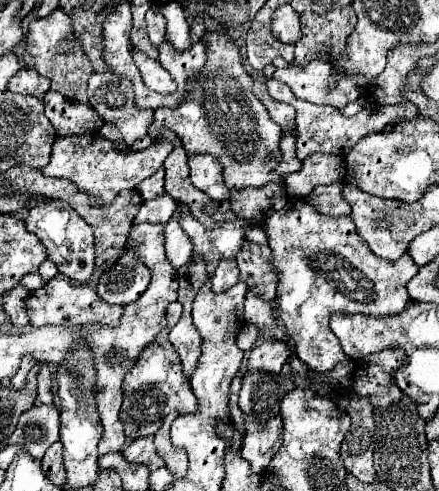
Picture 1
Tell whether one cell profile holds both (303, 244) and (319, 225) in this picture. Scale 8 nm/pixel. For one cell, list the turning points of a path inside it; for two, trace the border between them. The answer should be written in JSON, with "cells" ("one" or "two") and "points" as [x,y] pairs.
{"cells":"one","points":[[303,228]]}

